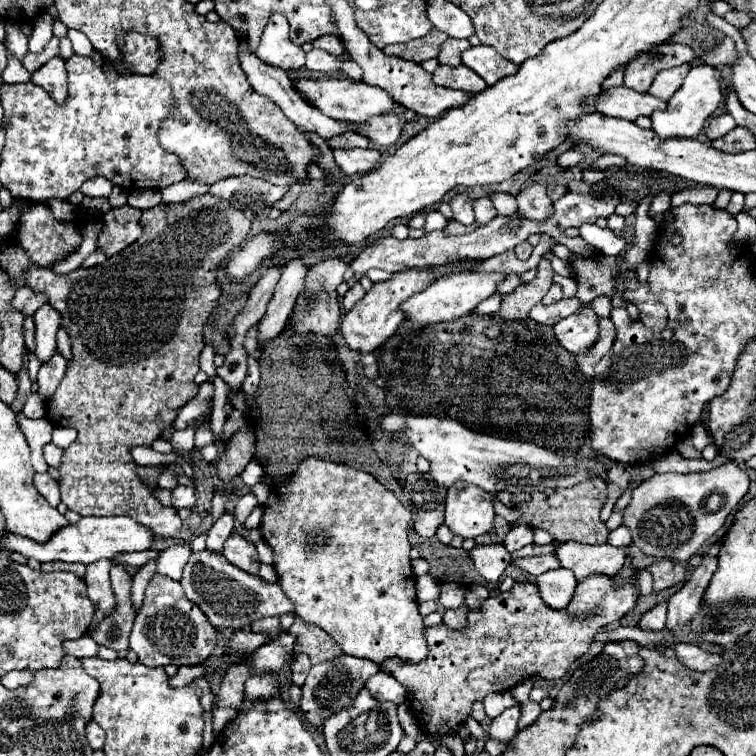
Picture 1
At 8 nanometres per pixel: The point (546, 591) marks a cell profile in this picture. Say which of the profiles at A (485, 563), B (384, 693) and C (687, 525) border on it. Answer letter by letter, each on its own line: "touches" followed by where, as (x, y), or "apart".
A: apart
B: apart
C: apart

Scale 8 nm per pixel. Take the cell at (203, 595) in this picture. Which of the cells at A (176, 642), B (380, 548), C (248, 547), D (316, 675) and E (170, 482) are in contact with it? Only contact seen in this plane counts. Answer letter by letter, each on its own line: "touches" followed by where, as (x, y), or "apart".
A: touches (198, 607)
B: touches (287, 596)
C: touches (236, 565)
D: apart
E: apart

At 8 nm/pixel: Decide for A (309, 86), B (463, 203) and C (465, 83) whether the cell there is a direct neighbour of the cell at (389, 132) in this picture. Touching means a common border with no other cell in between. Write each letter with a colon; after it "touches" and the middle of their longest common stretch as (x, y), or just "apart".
A: touches (379, 115)
B: apart
C: apart

